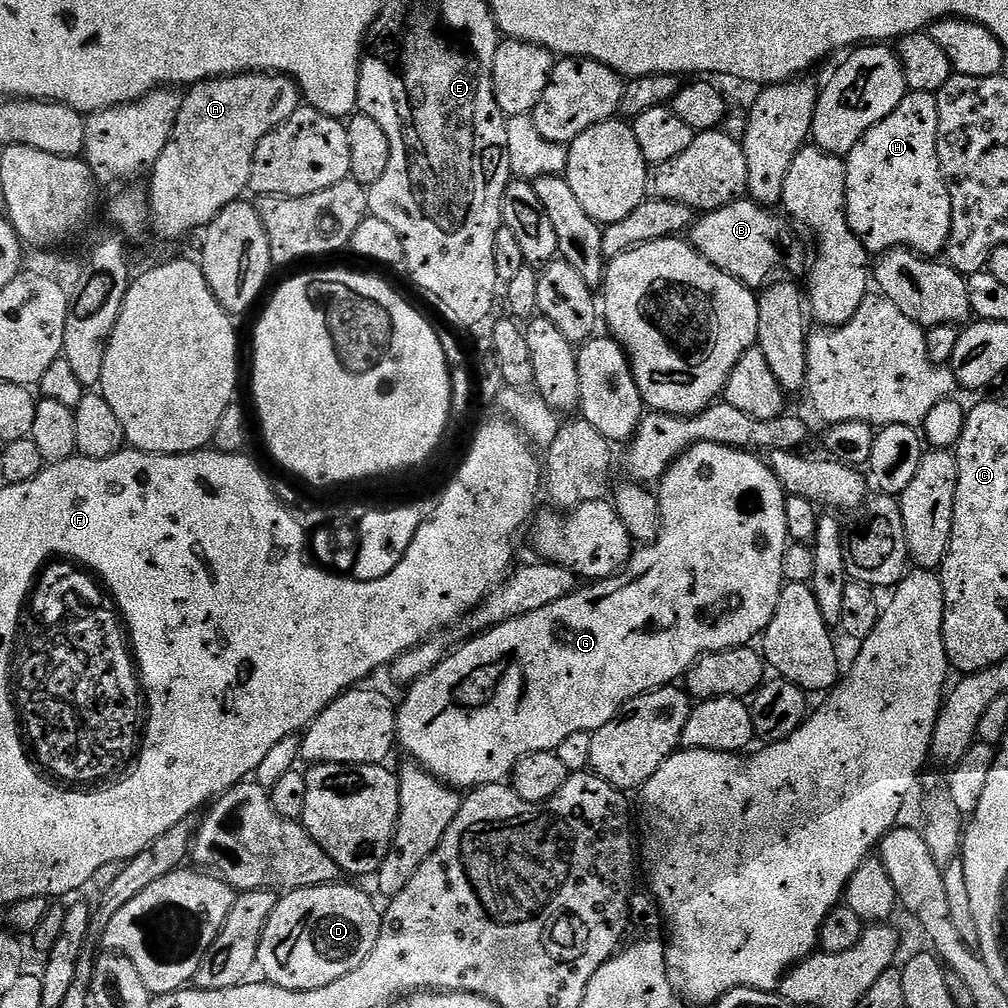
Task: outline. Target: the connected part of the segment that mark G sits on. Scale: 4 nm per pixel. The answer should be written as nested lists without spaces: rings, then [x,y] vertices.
[[[705,440],[692,445],[680,453],[670,467],[664,469],[664,475],[658,481],[660,492],[657,491],[655,497],[660,507],[660,529],[656,539],[650,544],[637,547],[621,572],[605,580],[585,583],[566,598],[558,598],[558,602],[542,606],[542,610],[534,610],[516,620],[495,624],[488,631],[473,635],[469,644],[462,645],[457,652],[456,649],[449,651],[439,666],[407,685],[405,692],[408,693],[396,708],[396,743],[401,749],[404,747],[407,759],[419,764],[435,780],[442,781],[449,788],[471,790],[487,784],[498,784],[511,777],[516,762],[523,756],[535,752],[555,752],[559,744],[570,738],[570,734],[593,733],[606,726],[606,722],[618,715],[623,704],[638,698],[642,693],[675,685],[679,681],[676,679],[679,676],[681,679],[701,656],[751,645],[752,639],[755,636],[757,639],[766,631],[770,618],[774,618],[780,592],[786,583],[784,555],[790,543],[786,530],[786,493],[769,465],[756,456],[759,455],[752,450],[731,448]]]

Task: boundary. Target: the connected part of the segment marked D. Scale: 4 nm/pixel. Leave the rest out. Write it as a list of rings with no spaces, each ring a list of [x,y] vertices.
[[[346,883],[294,889],[280,896],[274,914],[270,914],[270,922],[266,922],[258,950],[258,968],[261,973],[264,971],[263,979],[267,983],[295,992],[318,990],[330,986],[330,982],[338,982],[338,978],[358,970],[366,962],[370,950],[374,950],[374,942],[378,942],[382,912],[362,889],[351,888]]]

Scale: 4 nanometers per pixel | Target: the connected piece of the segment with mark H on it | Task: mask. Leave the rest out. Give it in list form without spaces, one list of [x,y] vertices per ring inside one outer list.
[[[909,92],[907,96],[904,96],[893,112],[882,122],[875,124],[854,146],[854,150],[848,153],[844,169],[846,170],[846,206],[844,209],[848,215],[848,225],[850,230],[854,230],[854,234],[867,252],[883,254],[893,250],[907,250],[929,258],[936,258],[947,249],[952,211],[950,210],[950,194],[938,162],[938,102],[933,93]]]

